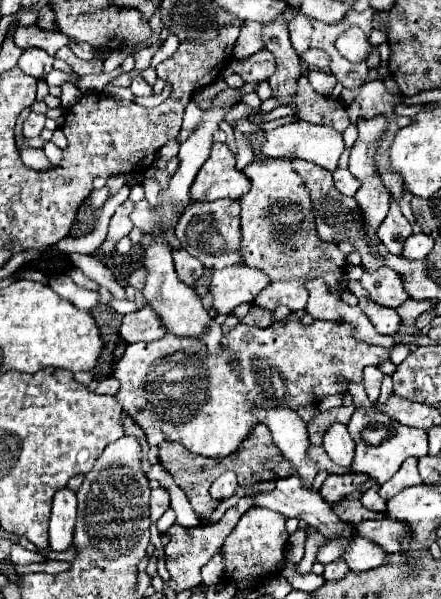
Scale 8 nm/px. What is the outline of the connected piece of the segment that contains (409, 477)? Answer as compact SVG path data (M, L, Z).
M407 458L403 462L403 466L399 468L399 472L391 480L387 480L383 486L379 486L379 496L383 496L383 500L391 500L403 488L417 486L421 482L423 480L421 480L419 470L417 470L417 458Z

